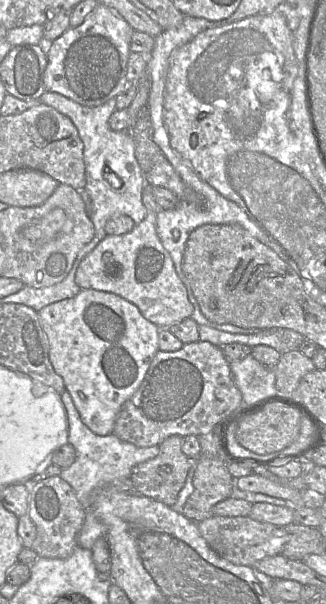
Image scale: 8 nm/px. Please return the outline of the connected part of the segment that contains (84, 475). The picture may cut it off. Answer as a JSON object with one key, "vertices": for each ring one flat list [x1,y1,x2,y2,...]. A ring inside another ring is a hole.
{"vertices":[[64,390,60,397,67,417,68,443,74,447,76,452,74,463,68,468,62,469,60,477,73,488,83,507,86,510,91,509,94,493,113,484,126,483,133,467,156,457,159,453,159,446,137,447,120,440,113,433,99,436,82,422,69,392]]}

